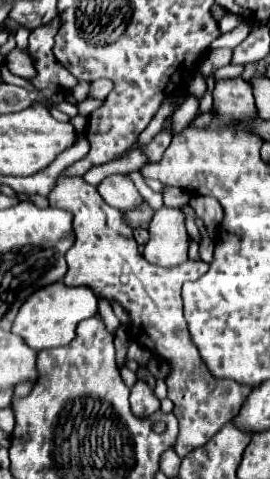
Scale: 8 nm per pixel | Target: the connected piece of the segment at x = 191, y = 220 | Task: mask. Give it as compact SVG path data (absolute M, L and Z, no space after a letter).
M183 206L183 210L185 210L185 214L187 214L187 230L189 230L189 234L191 234L191 238L197 242L197 244L201 244L201 232L199 232L199 228L197 228L197 224L195 224L195 214L193 214L193 210L191 210L191 206Z

